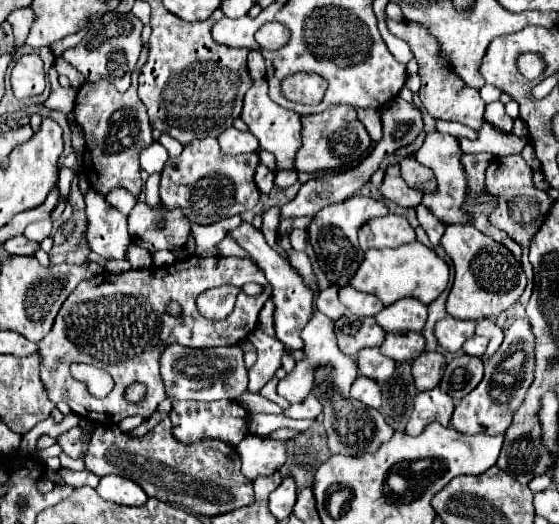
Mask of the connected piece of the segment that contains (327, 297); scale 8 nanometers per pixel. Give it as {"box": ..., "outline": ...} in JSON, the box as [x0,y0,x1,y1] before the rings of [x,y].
{"box":[315,286,345,320],"outline":[[[329,286],[325,290],[321,290],[317,294],[317,300],[315,300],[315,306],[319,312],[323,312],[325,316],[329,316],[331,320],[335,318],[341,318],[343,312],[345,312],[345,306],[339,302],[337,298],[337,288],[335,286]]]}

